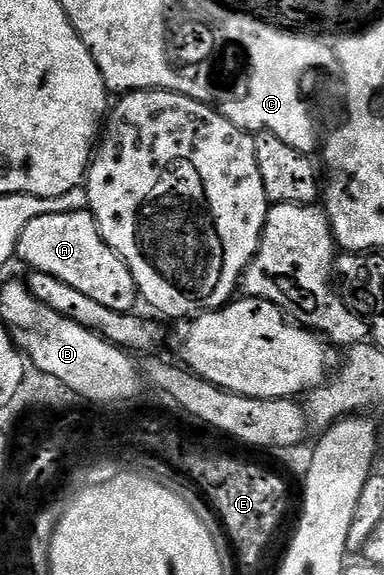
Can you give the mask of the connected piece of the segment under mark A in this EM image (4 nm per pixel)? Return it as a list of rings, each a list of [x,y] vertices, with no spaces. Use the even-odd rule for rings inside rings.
[[[91,211],[74,213],[54,213],[46,217],[34,217],[26,225],[22,237],[18,237],[16,259],[32,267],[33,272],[53,275],[58,281],[66,281],[78,293],[86,293],[93,301],[98,301],[115,311],[131,312],[138,303],[136,282],[124,259],[100,235],[96,218]]]

